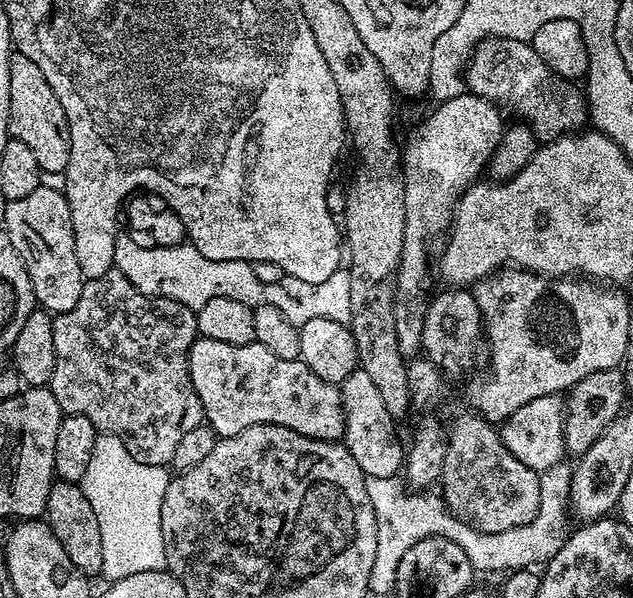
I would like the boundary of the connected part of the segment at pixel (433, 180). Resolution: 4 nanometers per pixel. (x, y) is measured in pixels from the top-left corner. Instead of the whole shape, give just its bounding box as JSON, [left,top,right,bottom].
[394,90,506,358]

